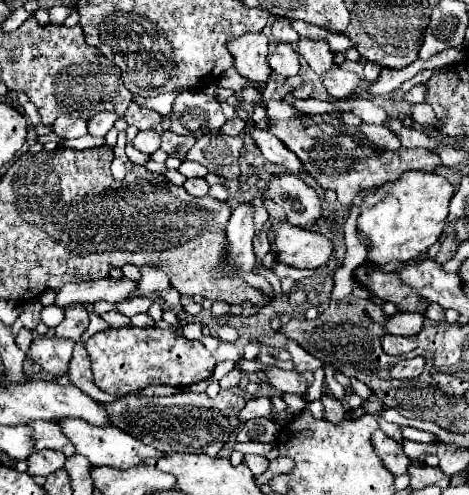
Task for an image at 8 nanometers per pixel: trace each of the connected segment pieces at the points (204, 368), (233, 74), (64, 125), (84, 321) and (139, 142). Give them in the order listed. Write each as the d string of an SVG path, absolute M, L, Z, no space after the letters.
M158 327L106 329L92 335L86 341L86 351L92 363L92 375L96 387L100 387L110 395L128 395L152 385L188 387L208 379L220 361L242 359L234 343L222 343L218 351L212 353L200 341L190 341L182 335L176 335L172 329L158 329Z
M230 67L226 73L222 73L222 77L218 79L218 85L228 87L232 91L240 91L240 89L244 89L248 85L248 81L234 67Z
M58 117L58 121L54 121L52 131L60 137L66 139L74 139L74 137L82 137L86 135L86 119L72 119L72 117Z
M74 303L64 309L64 321L56 327L56 337L66 337L66 339L78 341L80 335L86 331L88 323L90 323L90 315L84 309L84 305Z
M152 129L150 131L140 131L136 135L136 139L134 139L134 147L138 151L142 151L142 153L152 155L160 147L160 135L156 131L152 131Z

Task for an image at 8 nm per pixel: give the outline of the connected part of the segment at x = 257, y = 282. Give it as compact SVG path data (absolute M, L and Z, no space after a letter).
M242 203L232 211L232 217L228 221L228 253L226 253L226 263L232 263L228 267L236 267L240 273L240 277L252 285L258 287L260 291L266 291L272 295L272 287L266 279L250 273L252 267L256 265L256 255L252 251L252 237L256 233L254 227L254 211L252 211L252 203Z

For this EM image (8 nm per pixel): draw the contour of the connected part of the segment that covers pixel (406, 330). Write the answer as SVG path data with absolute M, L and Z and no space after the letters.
M398 313L398 315L388 319L386 329L392 335L408 337L408 335L418 333L422 329L422 325L424 325L424 315L420 315L420 313Z

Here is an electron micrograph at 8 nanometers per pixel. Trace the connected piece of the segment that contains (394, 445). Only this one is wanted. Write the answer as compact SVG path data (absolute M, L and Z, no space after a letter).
M380 429L372 433L372 445L374 445L374 451L376 455L380 457L380 461L384 463L384 467L394 475L404 475L408 465L410 465L410 459L404 455L402 451L402 445L394 439L390 439L386 433L382 433Z

